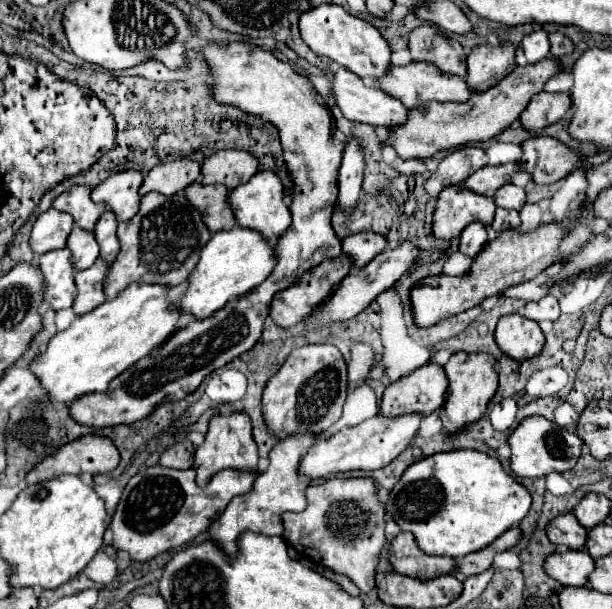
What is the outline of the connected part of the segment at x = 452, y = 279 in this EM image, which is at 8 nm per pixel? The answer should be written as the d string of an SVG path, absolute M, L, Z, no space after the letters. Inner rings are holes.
M562 222L542 224L532 232L506 230L498 234L496 240L488 242L484 250L474 258L474 264L466 276L434 276L424 278L412 288L412 308L416 316L416 324L420 328L432 326L442 318L450 318L452 314L464 312L476 304L480 304L488 296L496 296L506 292L508 286L528 282L536 278L542 270L552 266L558 256L558 244L568 234Z

